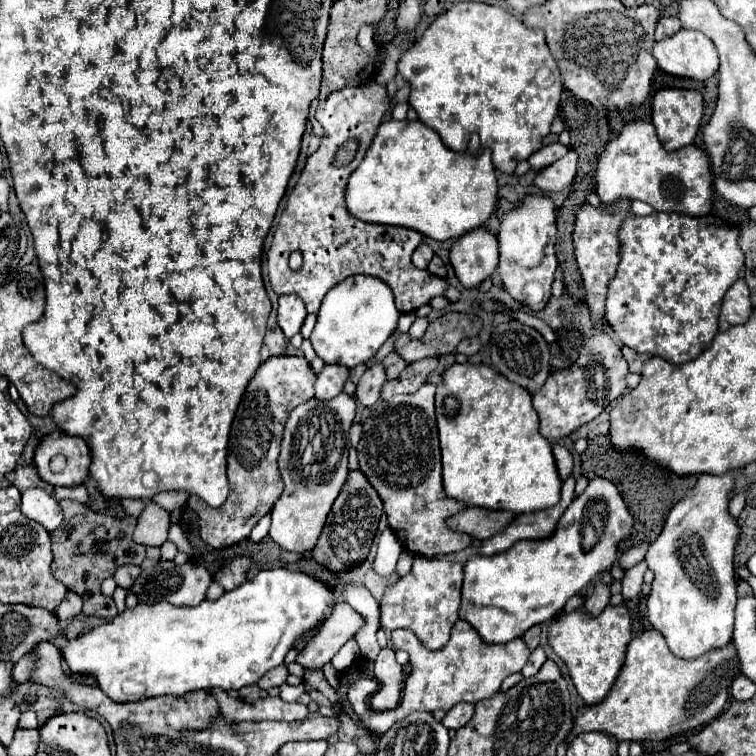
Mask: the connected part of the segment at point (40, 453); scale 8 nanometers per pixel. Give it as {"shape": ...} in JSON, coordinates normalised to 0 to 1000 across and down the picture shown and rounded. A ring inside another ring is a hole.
{"shape":[[[73,567],[52,583],[52,589],[46,591],[44,610],[49,618],[49,628],[57,636],[78,644],[94,644],[110,639],[110,634],[118,628],[120,597],[107,578],[94,578]],[[73,602],[83,602],[89,607],[89,615],[81,626],[70,626],[65,618]]]}

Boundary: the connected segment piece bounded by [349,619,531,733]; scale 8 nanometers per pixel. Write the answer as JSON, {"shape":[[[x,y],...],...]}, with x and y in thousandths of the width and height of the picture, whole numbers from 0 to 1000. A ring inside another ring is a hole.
{"shape":[[[604,821],[597,845],[591,853],[581,861],[565,861],[557,848],[549,843],[549,837],[538,832],[525,832],[517,837],[517,848],[522,851],[525,858],[533,858],[541,864],[541,877],[546,880],[546,890],[536,898],[533,906],[533,925],[530,930],[517,938],[517,940],[493,940],[488,935],[491,919],[501,911],[496,898],[472,898],[467,906],[462,906],[462,930],[472,948],[483,956],[485,964],[496,970],[509,970],[517,964],[525,954],[536,951],[538,946],[549,940],[578,940],[589,938],[594,940],[599,933],[618,927],[618,930],[631,930],[642,922],[649,922],[660,914],[663,903],[668,896],[676,890],[684,890],[692,885],[692,880],[700,872],[700,856],[692,851],[692,845],[679,845],[673,851],[663,853],[644,853],[636,848],[636,843],[628,837],[628,832],[618,821]]]}

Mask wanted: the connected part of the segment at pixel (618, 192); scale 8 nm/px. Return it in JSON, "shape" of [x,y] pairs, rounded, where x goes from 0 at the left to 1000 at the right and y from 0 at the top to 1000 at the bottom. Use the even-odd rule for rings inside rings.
{"shape":[[[856,160],[829,163],[824,173],[803,189],[790,216],[790,258],[795,269],[845,263],[858,269],[866,279],[927,287],[940,279],[940,242],[940,218],[930,197],[909,192],[896,200],[882,200],[872,189],[866,168]]]}

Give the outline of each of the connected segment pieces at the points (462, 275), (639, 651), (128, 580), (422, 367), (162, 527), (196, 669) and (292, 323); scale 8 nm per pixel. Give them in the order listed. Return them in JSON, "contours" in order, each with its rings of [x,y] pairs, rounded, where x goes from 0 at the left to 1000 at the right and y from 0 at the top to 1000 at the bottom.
{"contours":[[[[642,300],[626,303],[599,321],[594,343],[610,377],[615,382],[628,382],[657,356],[657,313],[649,311]]],[[[858,832],[835,845],[821,893],[808,909],[808,917],[792,933],[771,933],[763,940],[758,964],[747,980],[755,983],[761,972],[774,967],[798,967],[816,983],[877,980],[922,964],[956,940],[964,925],[964,903],[975,890],[978,872],[970,851],[956,858],[943,858],[919,874],[906,874],[885,861],[874,837]]],[[[160,747],[160,750],[152,755],[149,766],[155,769],[157,776],[171,779],[171,776],[176,774],[179,763],[184,763],[184,758],[187,758],[187,750],[181,750],[181,747]]],[[[565,472],[557,478],[549,478],[544,483],[538,483],[538,488],[520,504],[512,504],[504,515],[504,525],[515,528],[517,522],[525,520],[549,520],[562,504],[565,496],[578,485],[578,472]]],[[[197,663],[181,687],[181,697],[176,705],[179,718],[187,718],[192,724],[213,724],[221,716],[224,692],[224,679]]],[[[358,753],[340,758],[337,766],[300,782],[292,792],[271,792],[261,803],[231,803],[221,795],[205,800],[184,798],[179,806],[165,806],[155,816],[89,848],[78,856],[78,864],[91,882],[91,890],[126,896],[131,911],[152,930],[181,930],[213,919],[242,922],[253,914],[276,914],[284,909],[292,909],[295,914],[319,911],[340,903],[356,885],[372,880],[390,845],[434,819],[440,811],[446,784],[456,787],[456,795],[475,808],[485,824],[501,821],[501,798],[483,774],[448,771],[443,779],[435,779],[403,758]]],[[[372,390],[369,393],[366,425],[369,425],[369,433],[374,435],[380,448],[385,448],[390,440],[396,440],[403,419],[406,419],[406,411],[403,411],[398,393],[390,393],[390,390]]]]}

